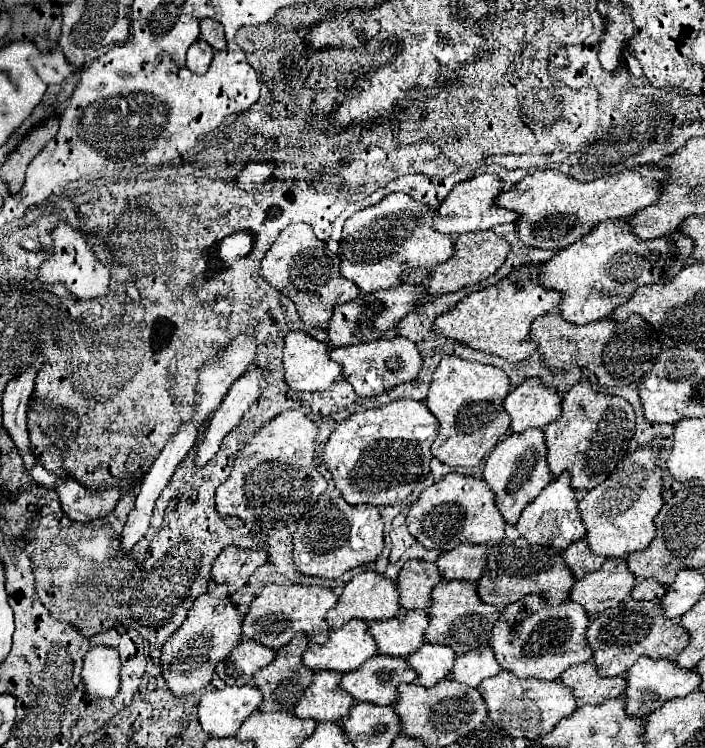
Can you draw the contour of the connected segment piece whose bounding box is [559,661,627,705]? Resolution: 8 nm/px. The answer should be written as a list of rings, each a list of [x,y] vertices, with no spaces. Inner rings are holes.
[[[593,661],[575,665],[573,669],[565,671],[559,679],[573,687],[575,697],[581,705],[597,705],[603,703],[611,697],[619,697],[627,689],[627,677],[625,675],[615,675],[615,677],[601,677],[595,669],[597,665]]]

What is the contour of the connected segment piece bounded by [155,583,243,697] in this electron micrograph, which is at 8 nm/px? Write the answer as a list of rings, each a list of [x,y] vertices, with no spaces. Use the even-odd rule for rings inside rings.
[[[213,583],[205,593],[197,597],[191,605],[187,619],[179,627],[179,633],[173,633],[167,643],[155,653],[155,659],[161,661],[161,673],[167,681],[167,687],[179,695],[191,695],[211,683],[215,665],[243,639],[243,613],[233,603],[225,583]]]

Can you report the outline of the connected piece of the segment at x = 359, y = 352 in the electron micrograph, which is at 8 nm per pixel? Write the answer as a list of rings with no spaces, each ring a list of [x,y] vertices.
[[[405,337],[379,339],[379,341],[371,341],[371,343],[337,347],[337,349],[331,349],[331,359],[339,361],[343,365],[343,377],[355,387],[355,393],[359,397],[381,395],[399,383],[415,381],[423,367],[423,357],[419,355],[415,341],[409,341]]]

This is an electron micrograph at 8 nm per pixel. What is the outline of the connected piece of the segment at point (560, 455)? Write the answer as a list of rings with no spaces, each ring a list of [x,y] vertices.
[[[585,377],[563,395],[561,407],[563,413],[559,419],[543,429],[549,449],[549,467],[553,475],[569,471],[573,489],[593,489],[617,467],[621,453],[627,453],[635,433],[635,411],[631,403],[621,397],[595,393],[591,381]]]

